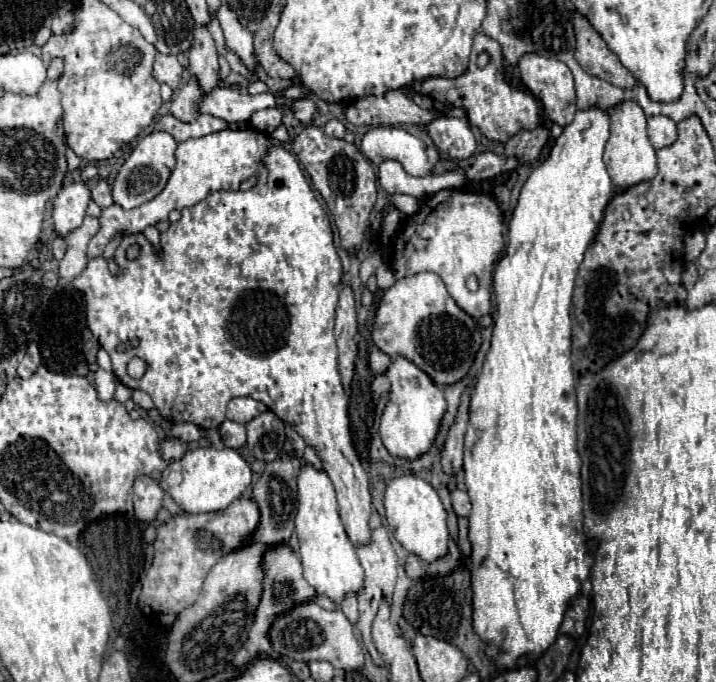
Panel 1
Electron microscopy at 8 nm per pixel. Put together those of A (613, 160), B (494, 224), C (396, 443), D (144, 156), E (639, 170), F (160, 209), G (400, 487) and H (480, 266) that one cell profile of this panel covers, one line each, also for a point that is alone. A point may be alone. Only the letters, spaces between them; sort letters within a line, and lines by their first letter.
A E
B H
C
D
F
G

